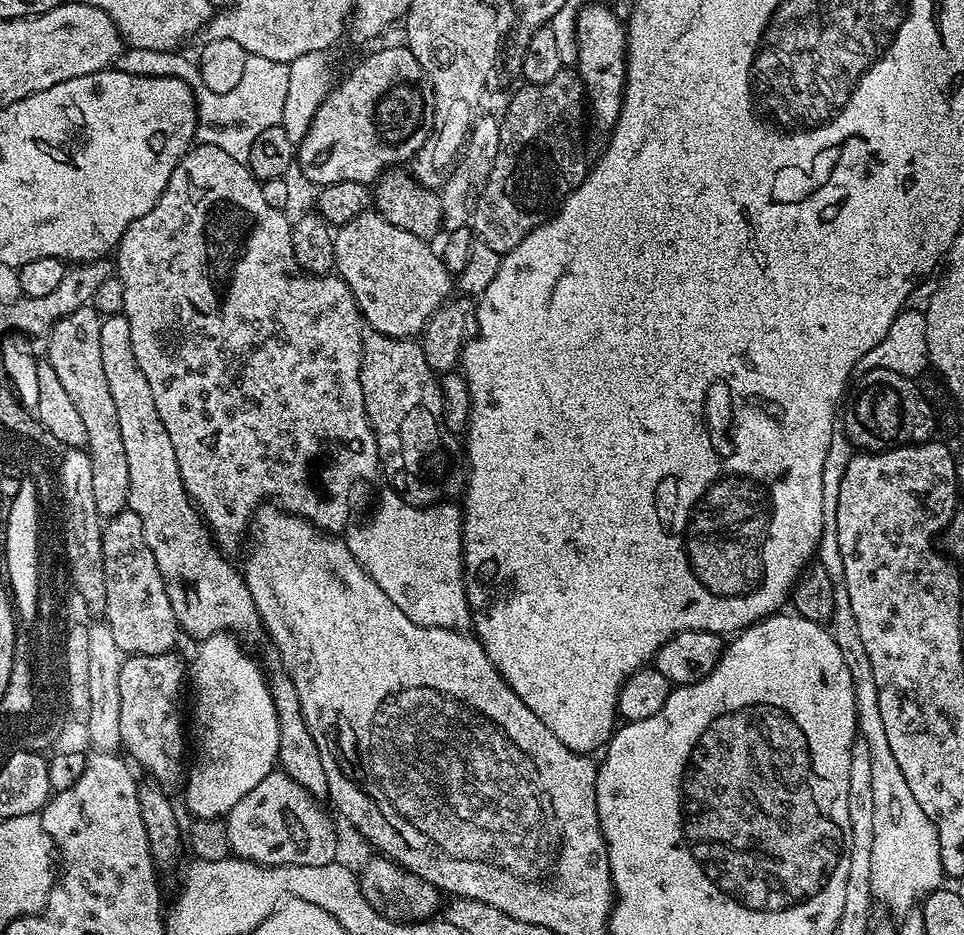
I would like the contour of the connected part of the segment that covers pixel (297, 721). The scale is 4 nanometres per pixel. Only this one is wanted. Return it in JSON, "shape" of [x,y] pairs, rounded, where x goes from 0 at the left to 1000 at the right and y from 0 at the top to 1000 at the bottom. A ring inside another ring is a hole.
{"shape":[[[278,695],[278,698],[274,702],[274,706],[273,709],[276,711],[277,718],[281,720],[280,735],[282,737],[286,763],[288,764],[290,793],[288,794],[286,811],[289,825],[297,827],[305,836],[309,836],[309,841],[313,841],[323,851],[329,853],[339,852],[340,837],[338,836],[338,824],[334,819],[334,811],[330,806],[330,798],[326,794],[326,789],[315,771],[313,755],[309,751],[309,740],[305,738],[305,729],[299,724],[298,719],[291,717],[290,702],[287,697]]]}

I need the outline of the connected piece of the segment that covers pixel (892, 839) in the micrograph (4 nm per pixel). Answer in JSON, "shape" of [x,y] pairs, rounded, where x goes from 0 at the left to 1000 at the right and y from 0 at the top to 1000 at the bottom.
{"shape":[[[868,624],[866,628],[861,675],[878,707],[878,717],[882,717],[888,739],[890,783],[902,798],[902,815],[907,819],[907,905],[902,929],[905,957],[923,974],[937,978],[943,975],[960,956],[970,954],[980,944],[973,892],[969,879],[961,875],[961,866],[952,862],[944,841],[940,839],[940,832],[936,832],[936,824],[932,824],[927,806],[923,806],[919,776],[915,776],[915,764],[911,759],[911,734],[907,734],[907,716],[902,712],[902,704],[898,704],[894,678],[890,678],[890,661],[886,661],[886,652],[882,652],[882,640],[876,624]]]}

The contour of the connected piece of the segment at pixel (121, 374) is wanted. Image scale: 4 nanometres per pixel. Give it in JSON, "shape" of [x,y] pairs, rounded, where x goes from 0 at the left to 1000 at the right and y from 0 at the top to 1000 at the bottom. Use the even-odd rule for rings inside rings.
{"shape":[[[128,336],[107,339],[102,363],[106,372],[106,397],[110,399],[110,413],[114,413],[114,426],[118,426],[118,439],[122,441],[122,460],[127,460],[127,474],[131,477],[131,499],[135,503],[133,543],[147,554],[147,571],[151,571],[151,584],[160,588],[160,601],[164,601],[176,648],[180,648],[184,668],[202,682],[224,680],[228,676],[240,677],[242,674],[246,677],[271,675],[272,664],[263,648],[263,640],[253,625],[252,615],[226,585],[211,552],[191,522],[185,503],[185,490],[180,490],[180,477],[176,477],[176,464],[172,464],[172,456],[168,456],[164,447],[164,434],[160,434],[156,409],[151,409],[151,400],[147,400],[143,383],[139,383],[135,344]]]}

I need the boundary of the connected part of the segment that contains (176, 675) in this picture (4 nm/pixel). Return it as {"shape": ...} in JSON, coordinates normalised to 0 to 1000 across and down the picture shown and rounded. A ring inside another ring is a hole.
{"shape":[[[182,696],[173,697],[172,699],[160,699],[159,702],[133,702],[127,712],[127,719],[122,721],[122,743],[124,743],[124,754],[127,754],[127,789],[124,790],[128,803],[133,803],[137,807],[136,816],[138,818],[146,817],[149,820],[149,826],[157,837],[171,844],[179,845],[178,843],[186,844],[193,834],[193,809],[191,813],[191,787],[193,791],[193,779],[187,775],[187,739],[192,739],[193,736],[193,710],[183,703]]]}

